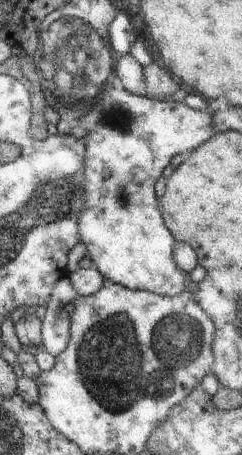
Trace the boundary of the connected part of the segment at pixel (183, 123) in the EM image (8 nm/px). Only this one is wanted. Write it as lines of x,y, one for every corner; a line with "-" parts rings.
109,88
109,92
105,92
105,96
101,96
101,100
97,100
97,104
93,104
93,108
89,108
89,112
85,112
80,126
87,132
82,138
85,142
85,208
81,212
79,228
83,244
87,247
87,254
91,257
93,266
104,276
107,280
112,280
115,284
124,285
125,288
130,288
138,291
150,292
156,295
163,296
177,296
181,292
185,292
185,270
179,269
173,260
173,244
175,244
175,237
171,236
168,225
163,224
159,212
159,202
155,192
155,183
163,174
163,170
169,166
171,158
176,154
188,155
191,151
195,151
201,144
205,144
208,140
213,140
220,133
213,128
213,114
215,114
215,107
218,103
210,105
205,104
203,110
189,108
183,101
173,100
155,100
152,97
143,95
134,95
133,93
124,90
117,90
117,88

